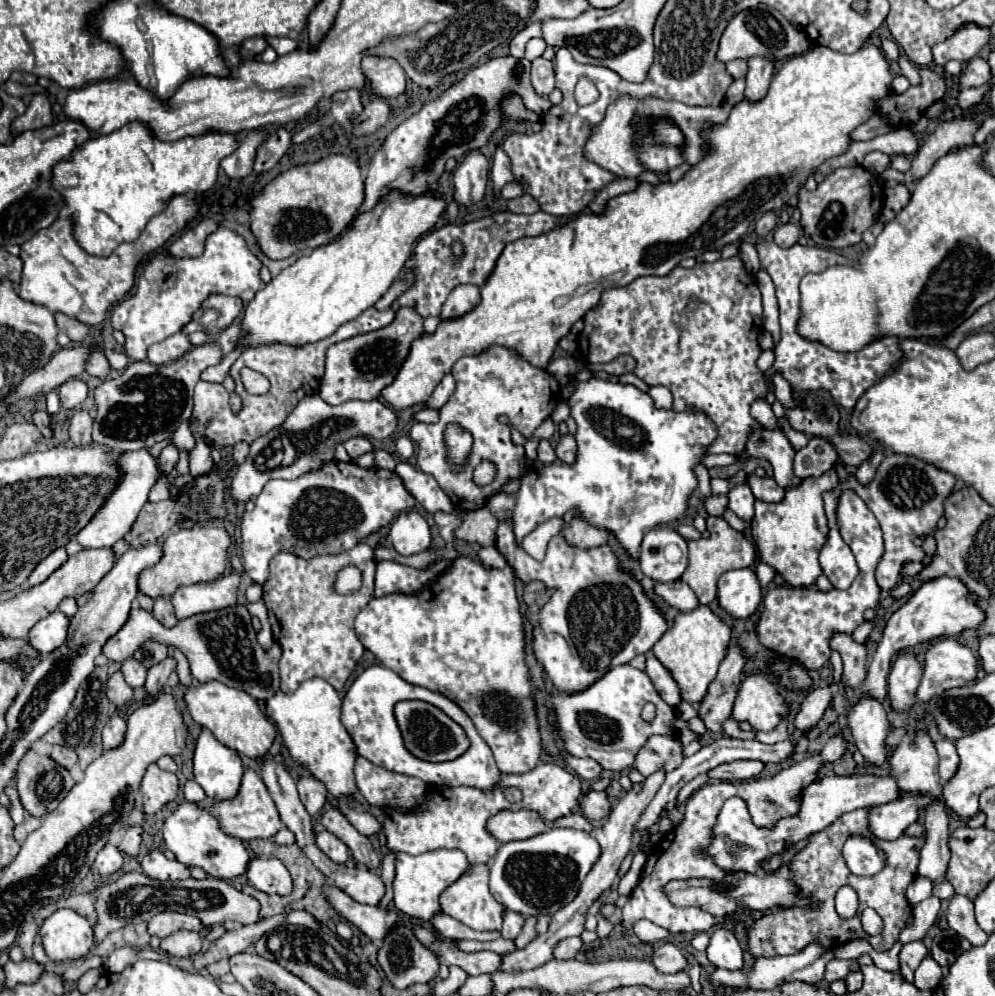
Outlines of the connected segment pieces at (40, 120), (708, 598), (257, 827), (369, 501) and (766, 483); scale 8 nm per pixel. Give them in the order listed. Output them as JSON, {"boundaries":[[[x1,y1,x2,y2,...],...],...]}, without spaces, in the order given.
{"boundaries":[[[38,92,38,94,34,94,28,110,14,120,12,134,22,132,22,130,42,128,42,126,48,126,48,124,52,124,52,104,50,104,48,94]],[[708,516,706,526,710,538,688,540,688,568,682,574,682,580,694,590,700,604,710,604,716,598,716,582,724,572,734,568,750,568,756,562,754,544,742,532,730,528,720,516]],[[246,770,240,790,234,798,226,800,226,802,214,802,210,808,210,814,214,814,214,818,218,818,218,828,224,834,230,834,234,838,240,838,244,842,254,840,254,838,272,838,284,824,278,816,278,810,268,794,268,788,264,786,262,778,254,772,254,770]],[[330,460,324,462,322,468,310,470,296,480,270,480,262,494,256,498,256,508,252,512,244,512,242,516,242,558,244,572,258,584,264,584,268,578,268,562,280,550,294,552,300,558,312,558,318,554,338,554,360,540,364,540,370,532,376,532,382,526,388,526,400,512,412,510,416,504,414,496,406,492,402,480,390,470,374,470,360,468,352,462]],[[748,474,746,476,746,484,750,486,752,494,758,498,758,500,764,500,764,502,780,502,782,496,784,496,784,488,780,488,772,476,756,476,756,474]]]}

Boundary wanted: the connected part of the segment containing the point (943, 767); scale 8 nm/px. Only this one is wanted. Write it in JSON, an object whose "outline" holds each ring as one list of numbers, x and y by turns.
{"outline":[[944,738,944,740,934,742,934,748,938,750,938,756,940,756,940,778,946,782,948,778,952,778,952,774,958,768,960,758,956,754,956,746,952,740]]}

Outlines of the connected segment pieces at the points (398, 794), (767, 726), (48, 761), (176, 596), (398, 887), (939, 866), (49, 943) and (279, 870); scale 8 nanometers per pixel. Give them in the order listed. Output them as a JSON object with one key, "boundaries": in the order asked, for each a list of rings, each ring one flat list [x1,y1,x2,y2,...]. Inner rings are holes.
{"boundaries":[[[362,756,356,758,354,772,360,794,372,806,394,806,400,810,410,810,424,800,428,790,422,780,384,770]],[[752,674,742,682,734,702,734,720,748,722,756,732,770,732,778,726,784,714,786,704,778,684,764,674]],[[28,752,16,774,16,790,24,810,30,816,42,818,52,812,62,798,72,790,74,780,68,770,58,766,52,758]],[[228,574,214,582,180,586,170,596,176,618,182,620,182,618,188,618,188,616,194,616,200,612,234,606,238,582,240,582,240,574]],[[434,850,420,856,398,854,396,856,396,878,394,878,394,906,398,912,428,922,442,912,440,908,440,894,454,884,466,870,470,868,466,854,460,850]],[[932,804,926,808,924,828,926,828,926,844,920,852,918,874,922,878,930,878,932,884,946,882,946,866,950,862,948,848,948,816,942,804]],[[60,908,40,926,44,950,50,960,74,960,90,952,94,930,90,922,72,908]],[[272,856,252,858,246,870,246,876,254,888,266,894,288,896,292,892,290,872,278,858,272,858]]]}

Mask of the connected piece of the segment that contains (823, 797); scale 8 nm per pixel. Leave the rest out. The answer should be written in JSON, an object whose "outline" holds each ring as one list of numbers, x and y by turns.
{"outline":[[852,774,852,776,822,776,816,778,812,784,808,784,800,792,800,810,794,816,782,818,774,822,772,828,760,828,752,822,752,816,748,812,748,806,740,798,728,798,718,812,718,818,714,822,714,838,710,838,710,846,706,846,706,854,714,858,714,864,722,866,726,872,736,874,756,874,762,868,762,862,766,858,780,854,788,846,794,846,802,840,806,840,810,834,816,834,830,826,838,816,852,812,856,808,866,806,880,806,892,798,896,798,900,788,896,786,894,778,886,776,874,776,874,774]]}

